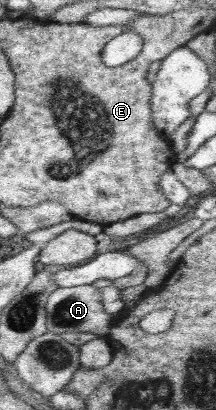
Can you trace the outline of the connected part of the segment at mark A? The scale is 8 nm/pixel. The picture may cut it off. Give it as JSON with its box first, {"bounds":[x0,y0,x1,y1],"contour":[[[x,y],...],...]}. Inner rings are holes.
{"bounds":[45,284,114,337],"contour":[[[91,284],[71,286],[71,288],[57,288],[49,295],[45,305],[46,325],[49,332],[90,332],[98,337],[110,334],[114,325],[111,314],[107,314],[102,304],[102,294]]]}

